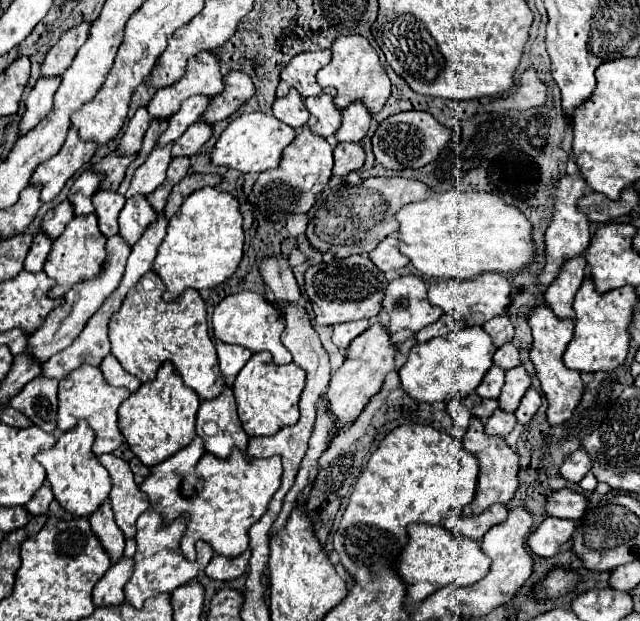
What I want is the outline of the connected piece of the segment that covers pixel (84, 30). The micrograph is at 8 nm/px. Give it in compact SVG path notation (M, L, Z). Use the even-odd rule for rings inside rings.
M81 23L61 35L61 39L45 55L45 61L41 65L41 77L61 77L63 75L63 71L71 65L73 57L77 55L79 47L87 41L89 27L91 23Z

